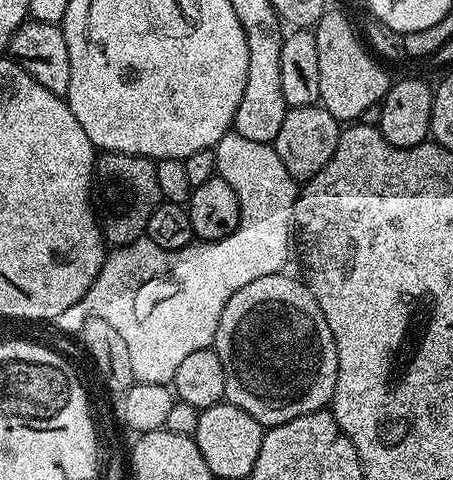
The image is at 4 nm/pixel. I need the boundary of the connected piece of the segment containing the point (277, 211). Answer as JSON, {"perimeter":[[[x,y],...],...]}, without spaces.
{"perimeter":[[[231,132],[225,134],[221,140],[218,141],[213,152],[217,177],[225,180],[232,188],[232,192],[238,194],[238,199],[240,200],[240,220],[238,221],[238,227],[228,236],[224,236],[215,242],[195,240],[191,242],[190,245],[180,248],[179,250],[160,248],[160,244],[152,244],[152,240],[145,236],[138,238],[127,246],[111,249],[109,253],[107,253],[106,260],[103,262],[100,272],[96,276],[96,280],[90,285],[86,295],[76,304],[72,304],[72,308],[60,312],[60,316],[56,319],[56,326],[59,326],[60,329],[74,330],[74,332],[81,331],[87,318],[108,320],[108,324],[112,324],[112,328],[116,328],[117,334],[124,339],[124,344],[128,348],[128,360],[132,360],[132,372],[134,373],[135,379],[139,382],[160,384],[161,386],[173,383],[174,377],[176,376],[176,368],[180,368],[181,362],[184,361],[191,352],[200,352],[201,350],[208,350],[213,347],[216,328],[220,324],[220,312],[224,312],[224,304],[228,304],[228,300],[232,300],[232,296],[236,296],[236,292],[240,292],[240,288],[244,288],[244,284],[252,284],[252,280],[260,280],[260,276],[280,274],[287,269],[286,257],[290,254],[290,246],[292,250],[294,205],[298,199],[298,191],[300,189],[299,183],[290,175],[288,168],[284,168],[284,163],[280,161],[280,156],[269,142],[247,140],[245,136],[240,136],[239,134]]]}

